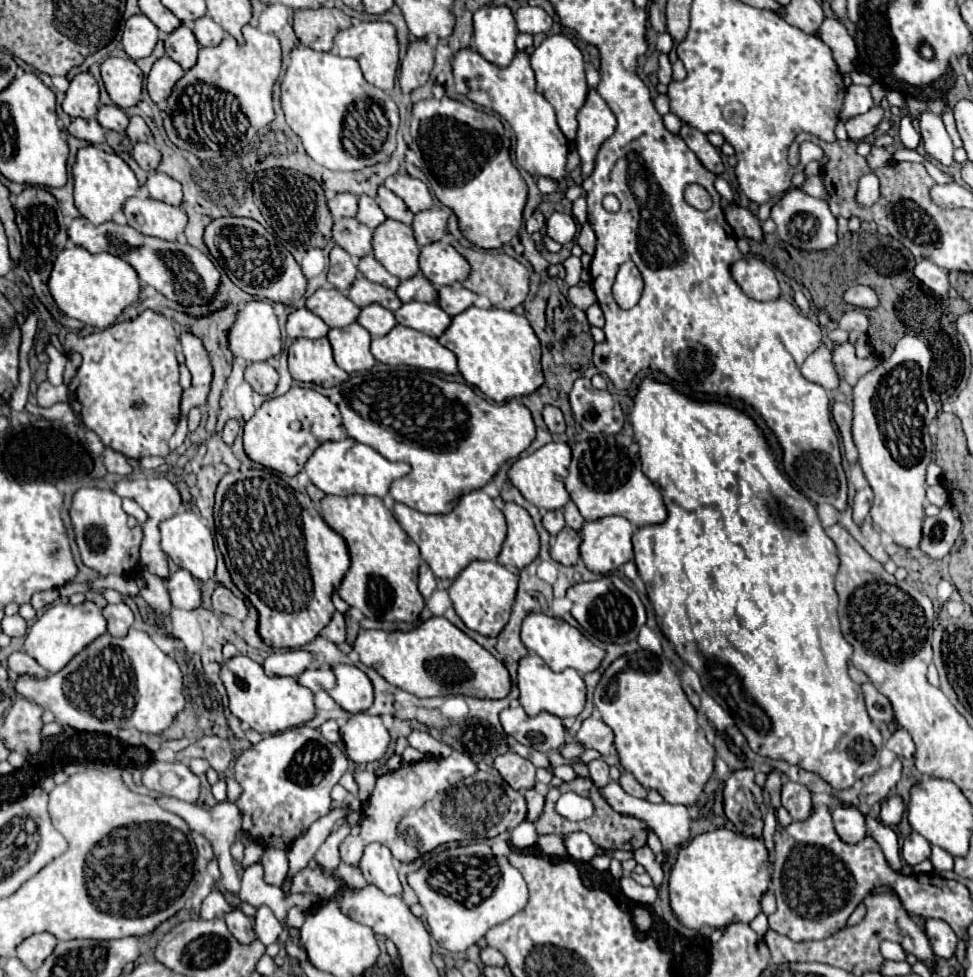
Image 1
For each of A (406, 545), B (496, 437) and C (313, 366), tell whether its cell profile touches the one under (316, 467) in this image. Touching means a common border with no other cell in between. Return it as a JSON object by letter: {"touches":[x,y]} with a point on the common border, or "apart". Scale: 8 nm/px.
{"A":{"touches":[355,493]},"B":{"touches":[384,457]},"C":"apart"}

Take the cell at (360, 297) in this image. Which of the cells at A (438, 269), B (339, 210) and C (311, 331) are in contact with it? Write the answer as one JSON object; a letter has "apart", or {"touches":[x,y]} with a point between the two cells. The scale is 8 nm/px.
{"A":"apart","B":"apart","C":"apart"}

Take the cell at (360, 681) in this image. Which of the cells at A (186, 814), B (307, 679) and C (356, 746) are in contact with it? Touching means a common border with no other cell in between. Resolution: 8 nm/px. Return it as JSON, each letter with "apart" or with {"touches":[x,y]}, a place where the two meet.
{"A":"apart","B":{"touches":[336,682]},"C":{"touches":[357,713]}}

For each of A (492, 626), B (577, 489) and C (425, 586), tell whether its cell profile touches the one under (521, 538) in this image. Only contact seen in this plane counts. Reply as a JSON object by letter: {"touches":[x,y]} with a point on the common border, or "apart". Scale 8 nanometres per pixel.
{"A":{"touches":[505,566]},"B":"apart","C":"apart"}

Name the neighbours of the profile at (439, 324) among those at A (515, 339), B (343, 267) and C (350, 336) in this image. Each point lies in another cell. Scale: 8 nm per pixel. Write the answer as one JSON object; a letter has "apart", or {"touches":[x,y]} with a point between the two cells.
{"A":{"touches":[445,328]},"B":"apart","C":"apart"}

